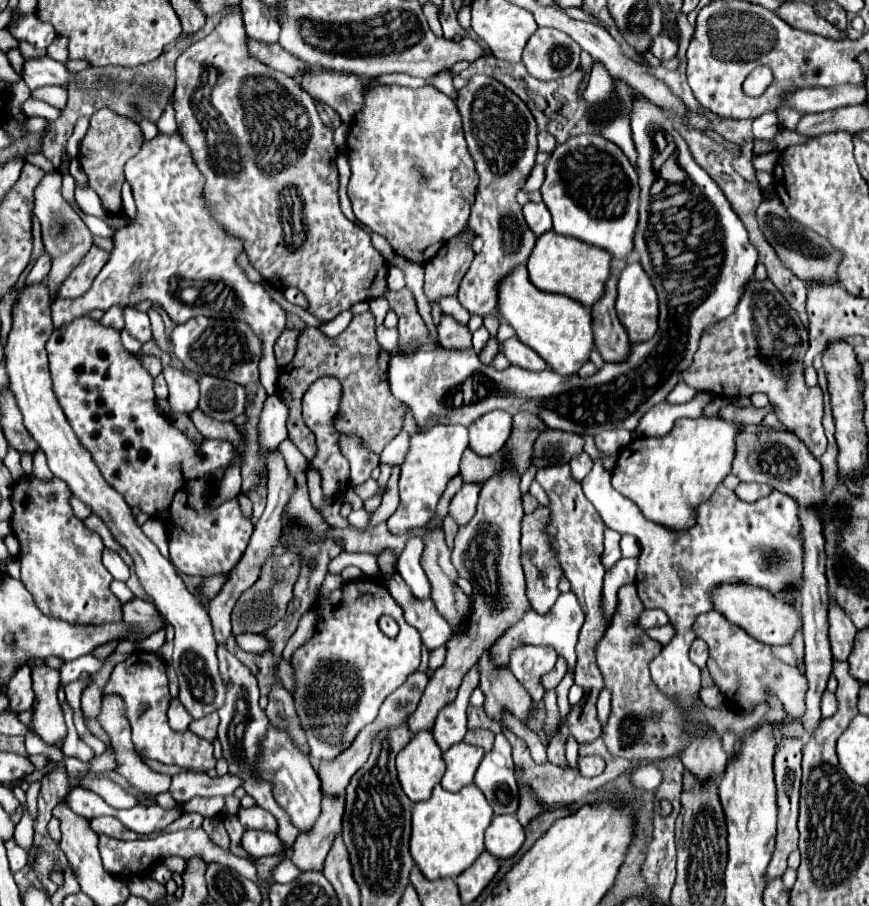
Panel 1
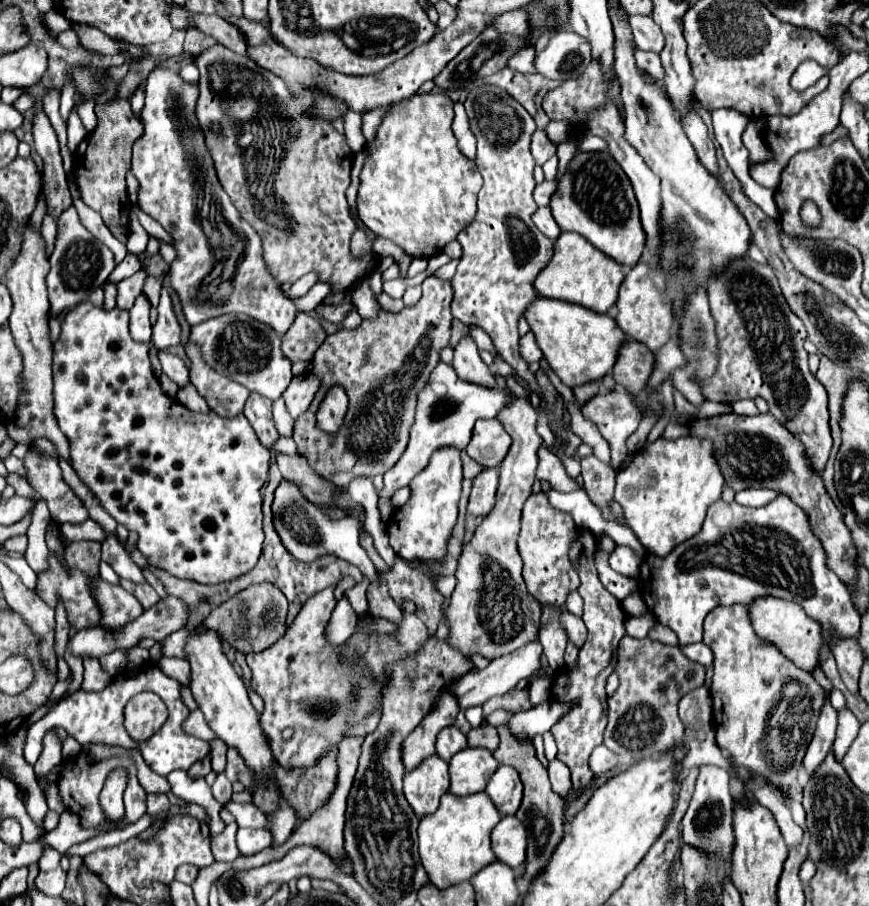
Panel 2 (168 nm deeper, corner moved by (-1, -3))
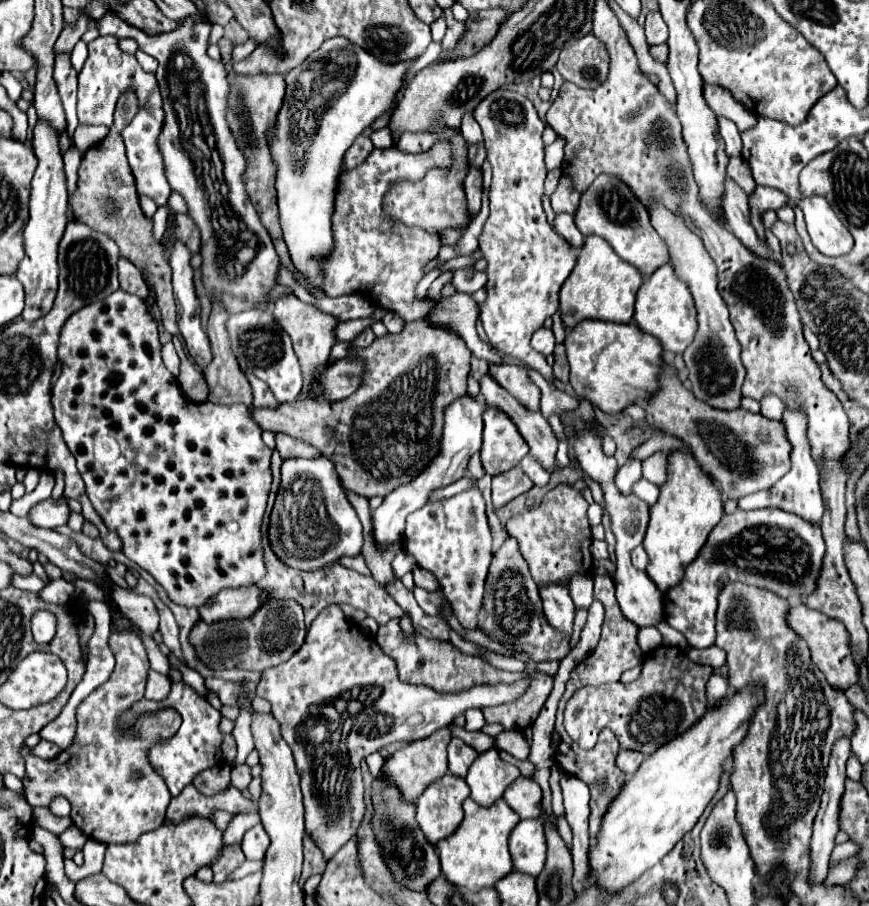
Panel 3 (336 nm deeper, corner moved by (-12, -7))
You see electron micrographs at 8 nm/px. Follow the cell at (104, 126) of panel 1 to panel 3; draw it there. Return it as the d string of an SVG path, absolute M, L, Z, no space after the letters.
M133 88L125 90L115 106L115 124L109 130L109 134L89 148L83 154L81 166L79 166L79 180L77 188L69 196L69 204L73 208L73 218L81 220L83 224L89 224L95 232L107 234L115 240L119 246L119 256L131 260L143 274L145 282L153 288L157 306L161 310L163 326L169 334L177 334L177 310L175 310L175 298L173 298L173 284L171 284L171 268L165 260L165 252L161 242L153 238L153 220L149 220L139 204L139 194L135 188L135 178L131 174L131 168L127 164L125 156L125 144L121 138L121 130L133 120L137 114L139 100Z

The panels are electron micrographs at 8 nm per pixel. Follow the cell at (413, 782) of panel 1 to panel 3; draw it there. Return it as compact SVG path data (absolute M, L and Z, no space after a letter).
M443 776L433 782L417 800L417 824L429 844L449 838L463 820L463 800L469 796L469 786L457 776Z

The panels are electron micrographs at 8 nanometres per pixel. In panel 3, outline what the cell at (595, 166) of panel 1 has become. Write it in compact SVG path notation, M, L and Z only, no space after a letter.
M601 174L589 186L589 190L581 196L579 210L575 214L575 224L583 236L597 234L605 238L611 248L629 264L639 268L639 272L649 278L657 268L669 262L669 246L661 236L657 236L655 228L649 222L647 208L633 196L633 192L615 176Z

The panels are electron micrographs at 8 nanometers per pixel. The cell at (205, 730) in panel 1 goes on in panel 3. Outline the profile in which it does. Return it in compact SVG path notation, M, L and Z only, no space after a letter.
M241 764L241 766L237 766L237 768L231 770L231 782L233 782L233 786L239 788L239 790L245 790L245 788L249 786L251 778L253 778L253 776L251 776L251 768L249 768L247 764Z

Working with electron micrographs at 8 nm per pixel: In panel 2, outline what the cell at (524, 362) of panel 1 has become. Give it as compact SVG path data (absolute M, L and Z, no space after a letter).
M530 332L520 338L520 354L522 354L522 358L524 358L528 364L542 360L542 352L540 352L540 348L536 346L536 340L534 340L534 336L532 336Z

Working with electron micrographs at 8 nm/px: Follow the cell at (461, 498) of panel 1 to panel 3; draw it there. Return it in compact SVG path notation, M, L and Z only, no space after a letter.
M517 466L505 474L497 474L497 476L493 476L493 506L501 508L509 500L529 492L531 488L533 488L533 482L521 470L521 466Z

